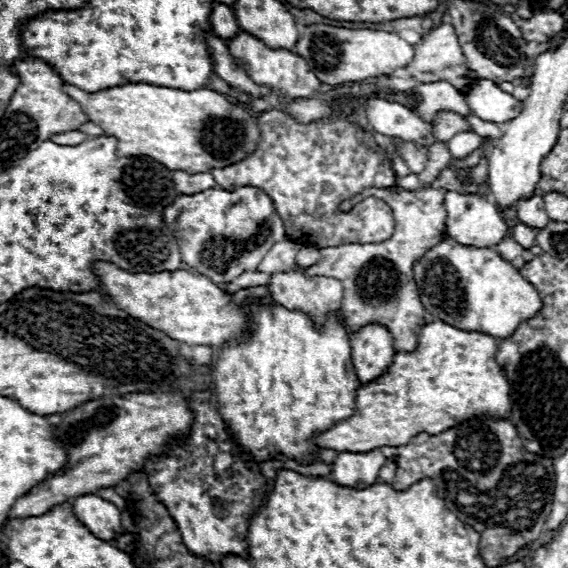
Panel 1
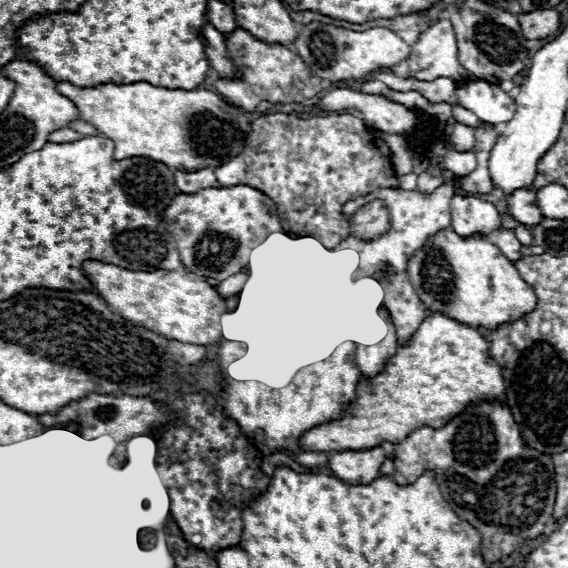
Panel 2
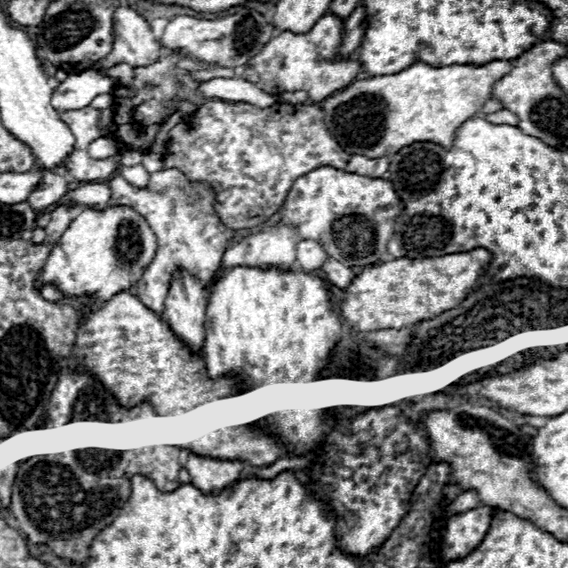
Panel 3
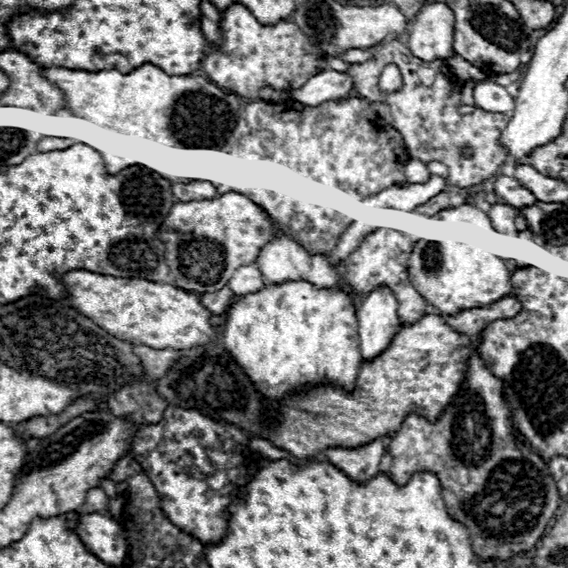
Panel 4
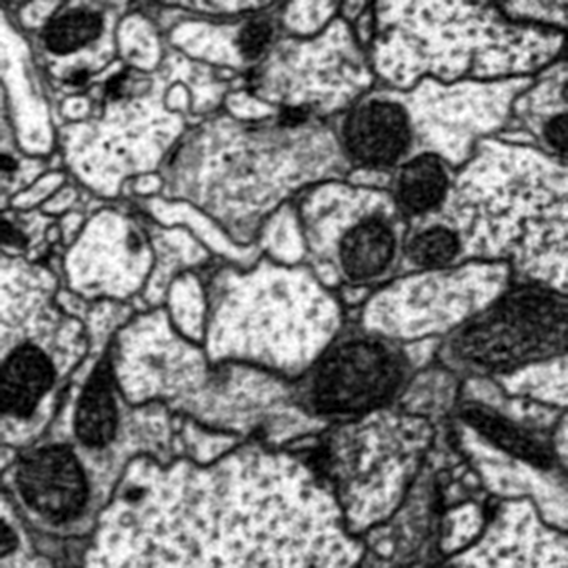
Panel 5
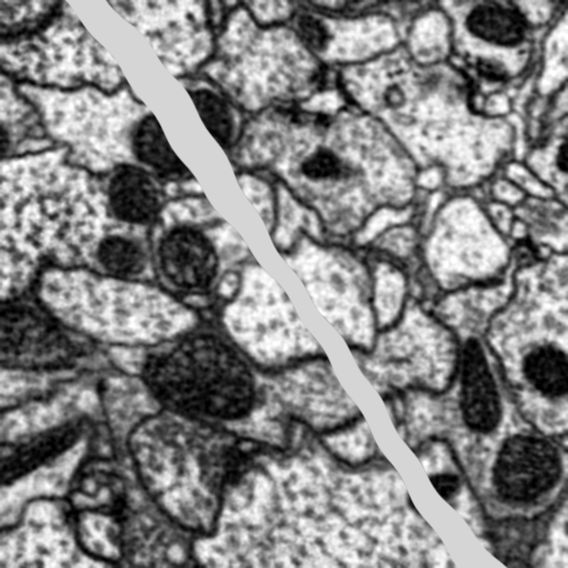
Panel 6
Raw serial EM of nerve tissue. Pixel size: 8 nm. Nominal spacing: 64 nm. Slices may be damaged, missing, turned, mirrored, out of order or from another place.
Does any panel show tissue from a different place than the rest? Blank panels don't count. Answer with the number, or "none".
none

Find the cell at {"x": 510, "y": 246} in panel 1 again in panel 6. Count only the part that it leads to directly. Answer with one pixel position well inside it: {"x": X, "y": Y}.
{"x": 503, "y": 216}

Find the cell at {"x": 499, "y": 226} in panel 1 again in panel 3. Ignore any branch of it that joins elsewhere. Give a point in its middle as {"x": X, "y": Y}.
{"x": 97, "y": 195}

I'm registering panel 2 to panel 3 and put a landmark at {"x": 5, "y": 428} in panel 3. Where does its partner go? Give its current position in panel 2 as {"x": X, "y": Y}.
{"x": 559, "y": 440}

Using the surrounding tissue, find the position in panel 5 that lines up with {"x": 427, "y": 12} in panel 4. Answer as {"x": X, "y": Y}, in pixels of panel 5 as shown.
{"x": 143, "y": 26}

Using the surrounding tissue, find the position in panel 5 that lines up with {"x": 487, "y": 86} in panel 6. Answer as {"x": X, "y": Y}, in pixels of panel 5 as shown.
{"x": 85, "y": 89}

